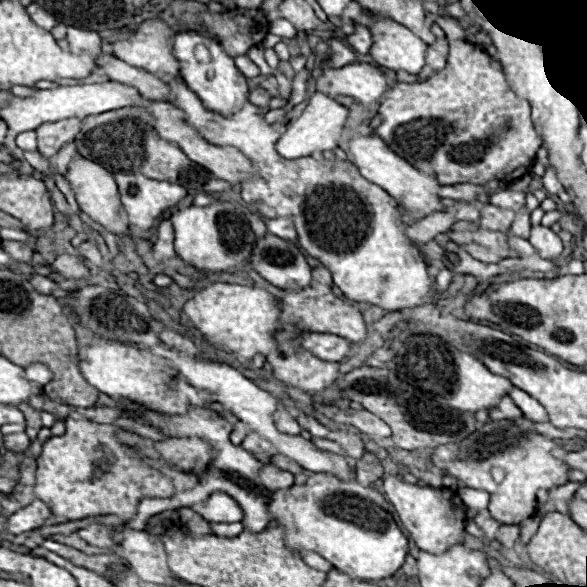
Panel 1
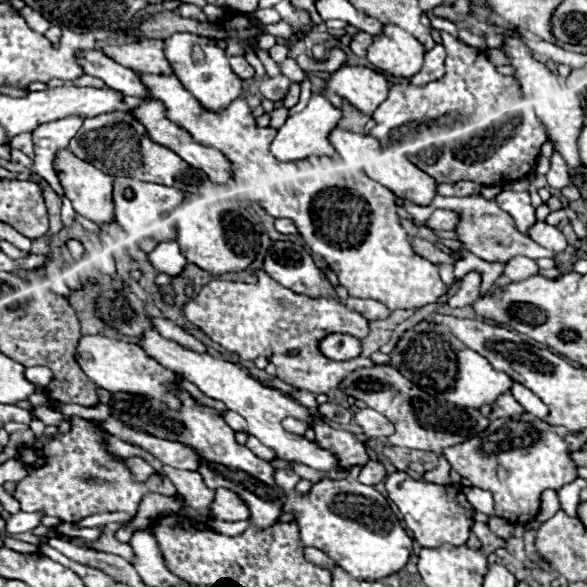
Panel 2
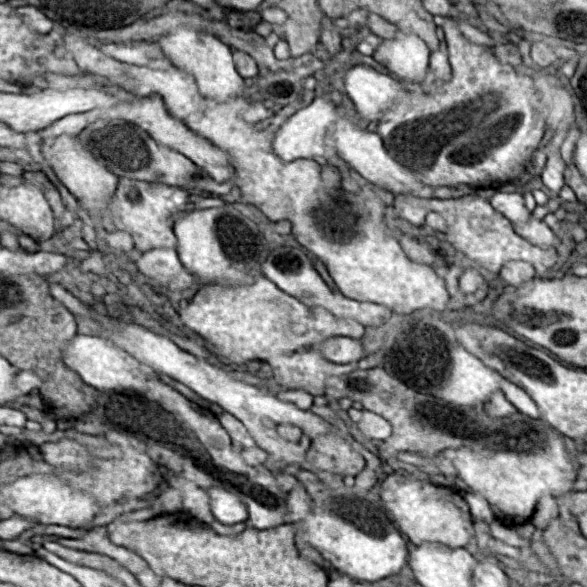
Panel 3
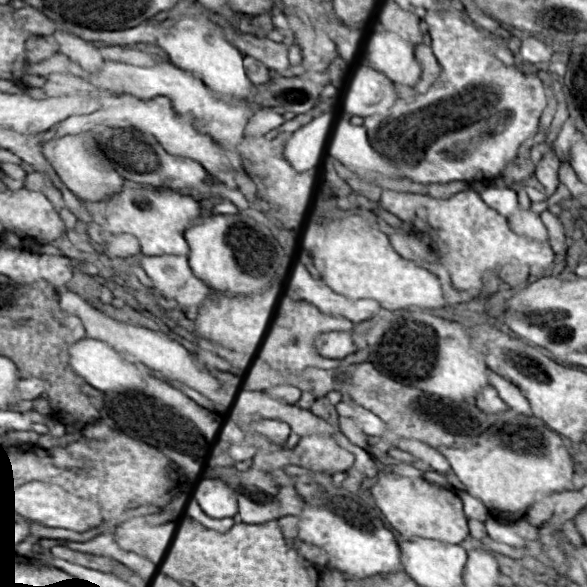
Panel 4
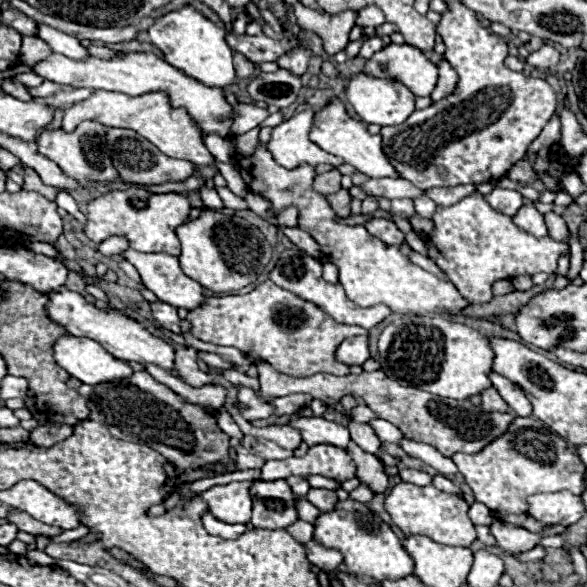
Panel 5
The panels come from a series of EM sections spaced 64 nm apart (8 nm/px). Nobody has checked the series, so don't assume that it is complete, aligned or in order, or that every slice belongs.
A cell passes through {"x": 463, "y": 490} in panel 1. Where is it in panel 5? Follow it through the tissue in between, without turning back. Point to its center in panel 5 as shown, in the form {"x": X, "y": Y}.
{"x": 479, "y": 514}

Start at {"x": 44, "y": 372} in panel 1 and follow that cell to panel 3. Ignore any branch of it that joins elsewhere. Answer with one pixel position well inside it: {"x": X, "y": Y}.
{"x": 27, "y": 380}

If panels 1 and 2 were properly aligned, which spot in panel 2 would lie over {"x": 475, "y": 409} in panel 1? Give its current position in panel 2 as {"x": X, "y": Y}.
{"x": 479, "y": 407}

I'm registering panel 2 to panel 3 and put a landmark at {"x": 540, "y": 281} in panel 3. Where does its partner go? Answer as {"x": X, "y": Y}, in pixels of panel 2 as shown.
{"x": 544, "y": 279}

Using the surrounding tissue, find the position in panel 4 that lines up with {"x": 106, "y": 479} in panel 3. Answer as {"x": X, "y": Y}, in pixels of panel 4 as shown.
{"x": 115, "y": 483}

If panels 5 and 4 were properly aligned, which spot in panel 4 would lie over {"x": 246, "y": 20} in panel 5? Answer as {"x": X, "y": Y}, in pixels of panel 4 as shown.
{"x": 257, "y": 25}

